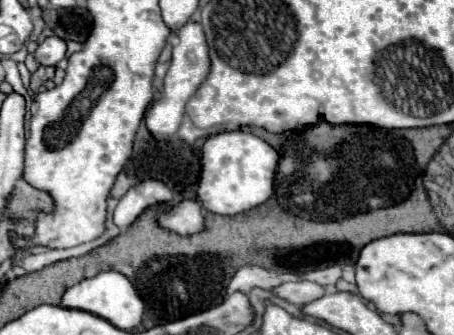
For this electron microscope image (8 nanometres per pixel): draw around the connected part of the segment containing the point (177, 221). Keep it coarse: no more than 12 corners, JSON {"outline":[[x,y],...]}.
{"outline":[[183,200],[159,224],[177,234],[203,228],[201,204]]}

